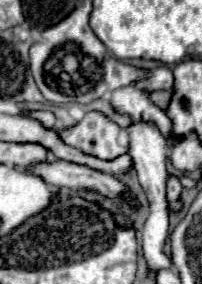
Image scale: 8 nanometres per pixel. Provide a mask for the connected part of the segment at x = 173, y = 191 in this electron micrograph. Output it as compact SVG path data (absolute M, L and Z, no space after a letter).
M170 174L170 176L168 176L168 184L166 184L166 196L168 196L170 204L172 204L176 210L180 210L180 208L182 208L180 200L178 200L180 192L182 192L182 186L180 186L180 180L178 180L178 176Z

